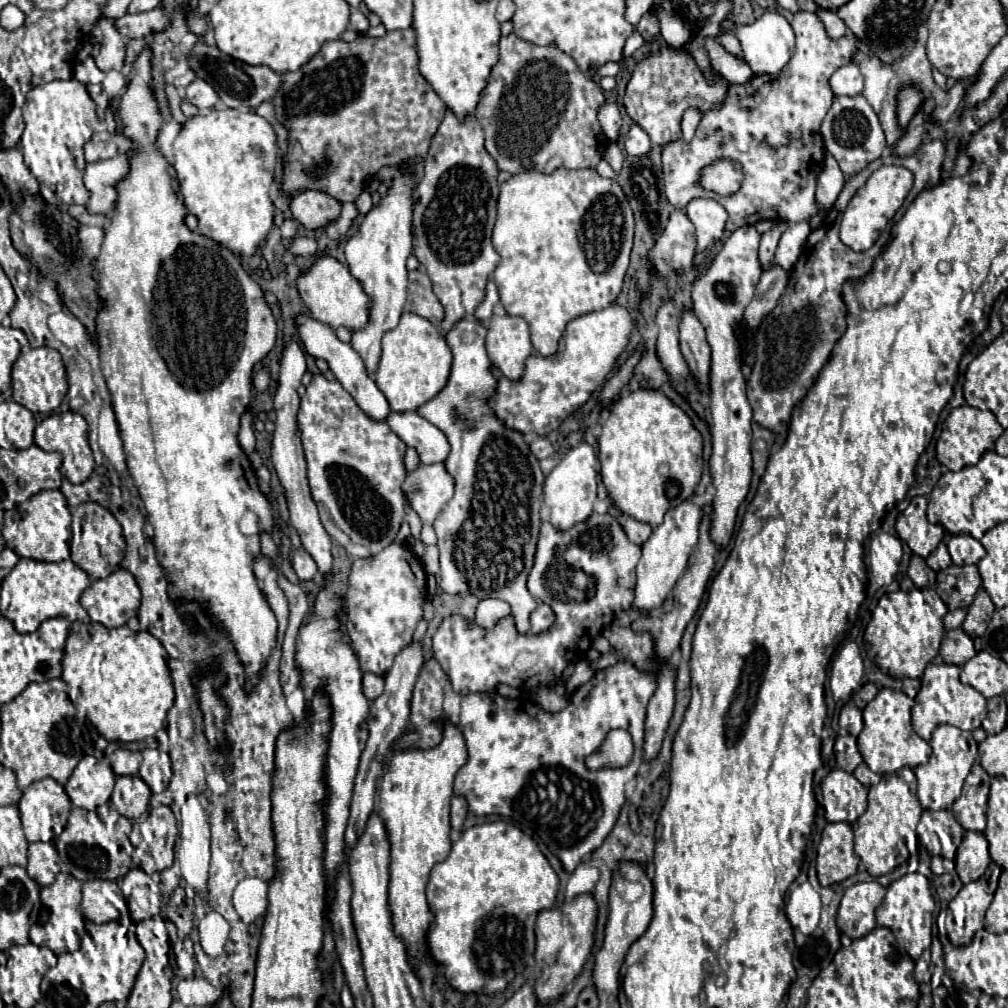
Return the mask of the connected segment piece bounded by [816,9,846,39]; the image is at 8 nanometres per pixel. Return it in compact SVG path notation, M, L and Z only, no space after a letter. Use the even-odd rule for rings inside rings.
M818 9L816 15L820 15L820 21L824 23L828 35L832 35L832 39L838 39L840 35L846 33L846 25L844 21L834 13L834 11L824 11L824 9Z

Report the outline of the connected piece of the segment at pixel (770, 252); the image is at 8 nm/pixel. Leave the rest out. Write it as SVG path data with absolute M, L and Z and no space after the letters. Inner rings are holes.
M776 221L770 231L762 233L762 241L760 241L760 265L762 265L762 269L774 267L772 257L774 257L774 251L778 247L778 241L786 229L788 229L786 221Z

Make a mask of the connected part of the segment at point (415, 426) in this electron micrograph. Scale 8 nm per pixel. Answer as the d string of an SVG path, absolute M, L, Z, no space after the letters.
M392 411L388 415L388 425L406 445L410 445L418 451L420 461L424 465L442 463L448 459L448 455L450 455L448 437L436 425L428 423L418 413Z

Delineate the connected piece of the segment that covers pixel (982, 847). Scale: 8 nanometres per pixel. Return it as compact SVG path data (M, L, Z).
M966 831L964 841L956 851L956 871L962 883L980 879L988 863L990 863L990 853L988 853L986 837L978 831Z

